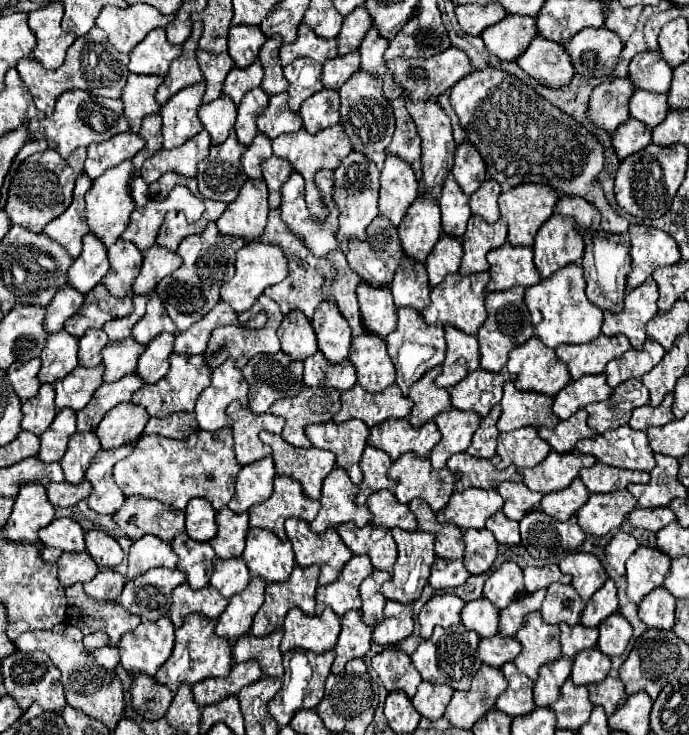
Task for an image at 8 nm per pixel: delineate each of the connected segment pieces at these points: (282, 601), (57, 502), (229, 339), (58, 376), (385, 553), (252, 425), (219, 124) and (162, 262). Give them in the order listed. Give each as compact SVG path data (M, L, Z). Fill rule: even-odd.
M294 566L290 578L280 584L266 586L266 600L254 616L250 634L268 636L270 632L282 628L284 616L290 608L300 608L306 614L314 614L316 588L318 588L318 568Z
M82 480L80 484L50 482L46 488L48 488L48 500L54 506L76 506L80 500L88 498L92 492L92 484L86 480Z
M272 314L268 318L266 328L248 330L238 326L224 326L214 330L214 338L210 338L206 360L214 370L226 358L234 358L238 368L244 368L250 358L256 354L274 354L280 350L280 342L276 336L276 328L282 322L282 314Z
M68 332L50 334L46 340L46 348L42 350L42 368L40 368L40 382L56 382L68 376L76 366L78 354L78 340Z
M340 524L336 530L352 554L368 554L374 568L392 570L396 562L396 542L390 528L372 524L366 524L364 528L358 528L356 524Z
M234 402L230 408L230 418L234 420L232 424L232 432L234 432L234 452L236 452L236 460L246 466L252 464L260 458L266 458L272 454L272 448L262 444L262 440L258 438L258 434L262 430L268 432L282 432L284 428L284 418L282 416L274 416L270 412L266 414L252 414L250 408L240 406L238 402Z
M224 94L220 98L216 98L214 102L202 104L198 108L198 114L200 114L204 128L212 136L212 144L224 142L228 138L230 130L234 128L234 122L236 122L236 106Z
M154 244L144 254L144 264L140 270L140 276L134 282L134 294L148 294L156 288L156 284L170 276L178 266L182 264L182 258L176 252L168 252L166 248Z

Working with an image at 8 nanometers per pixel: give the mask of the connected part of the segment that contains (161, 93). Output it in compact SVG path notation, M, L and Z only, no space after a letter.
M194 22L192 24L190 38L182 46L184 48L182 54L176 60L172 60L170 72L166 74L164 82L158 86L156 100L160 104L164 104L168 98L172 98L182 88L192 86L192 84L198 84L204 78L202 76L202 70L198 66L198 60L196 60L196 50L198 50L200 36L202 36L202 22Z

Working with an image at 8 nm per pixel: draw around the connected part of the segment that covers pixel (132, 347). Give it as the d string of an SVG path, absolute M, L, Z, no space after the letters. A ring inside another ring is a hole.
M124 338L120 342L108 342L102 350L104 358L104 382L116 382L128 374L134 374L138 368L138 358L144 352L144 346L134 338Z

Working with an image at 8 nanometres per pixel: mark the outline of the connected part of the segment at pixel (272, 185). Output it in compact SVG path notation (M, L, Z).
M270 156L268 160L262 162L262 174L264 174L264 180L268 184L268 192L270 192L270 198L268 198L270 208L278 208L280 206L280 188L288 180L288 176L292 174L292 164L284 158Z

